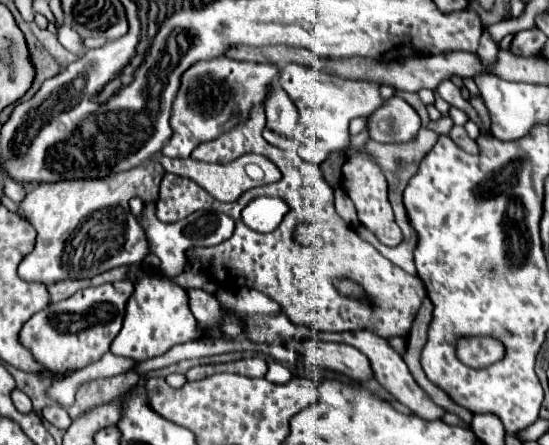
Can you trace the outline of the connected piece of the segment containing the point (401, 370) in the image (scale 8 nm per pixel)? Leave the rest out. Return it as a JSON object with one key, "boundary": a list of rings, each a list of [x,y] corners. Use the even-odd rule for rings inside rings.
{"boundary":[[[344,331],[344,333],[324,333],[322,335],[322,339],[326,339],[326,341],[340,341],[340,343],[348,343],[348,345],[352,345],[352,347],[356,347],[356,349],[360,349],[368,359],[370,359],[370,363],[372,363],[372,371],[374,371],[374,377],[376,377],[376,381],[392,395],[392,397],[396,397],[402,405],[406,405],[410,411],[414,411],[414,415],[418,415],[418,417],[422,417],[422,419],[442,419],[444,417],[444,409],[442,407],[438,407],[430,397],[428,397],[428,393],[414,381],[414,377],[412,377],[412,373],[410,373],[410,369],[408,369],[408,365],[404,363],[404,359],[388,345],[388,341],[386,339],[382,339],[382,337],[378,337],[378,335],[374,335],[374,333],[368,333],[368,331]]]}

